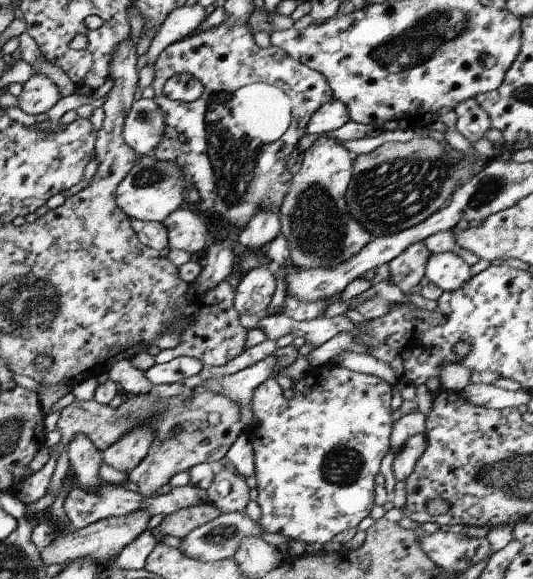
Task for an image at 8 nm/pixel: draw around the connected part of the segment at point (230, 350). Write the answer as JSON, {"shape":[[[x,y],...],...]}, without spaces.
{"shape":[[[224,279],[216,287],[208,289],[202,297],[194,297],[193,303],[199,306],[199,315],[194,317],[192,325],[181,332],[179,343],[172,349],[162,349],[153,357],[155,363],[167,363],[180,356],[198,359],[203,367],[224,365],[244,350],[247,330],[239,324],[239,315],[232,305],[233,292]]]}

